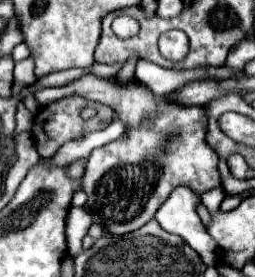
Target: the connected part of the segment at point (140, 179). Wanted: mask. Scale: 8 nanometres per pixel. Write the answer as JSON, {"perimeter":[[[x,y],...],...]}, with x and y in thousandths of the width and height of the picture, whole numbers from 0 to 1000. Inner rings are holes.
{"perimeter":[[[322,271],[259,307],[165,321],[133,350],[149,379],[180,386],[267,343],[314,343],[345,365],[400,365],[447,386],[471,430],[557,430],[541,451],[502,458],[471,502],[369,538],[322,639],[322,690],[345,704],[337,747],[424,841],[486,848],[573,812],[604,791],[620,747],[698,668],[745,675],[776,704],[863,668],[855,560],[800,509],[808,415],[792,386],[706,394],[643,372],[635,350],[596,343],[541,300],[463,314],[455,300],[376,271]]]}

